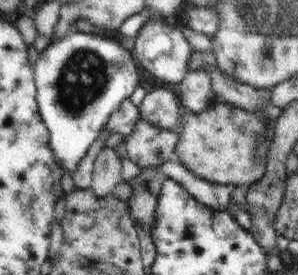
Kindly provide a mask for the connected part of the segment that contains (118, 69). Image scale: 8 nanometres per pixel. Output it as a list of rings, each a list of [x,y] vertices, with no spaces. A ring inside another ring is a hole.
[[[70,31],[60,40],[51,39],[33,64],[36,102],[48,128],[50,150],[62,171],[75,173],[88,149],[110,117],[141,83],[134,55],[114,39],[95,33]]]

